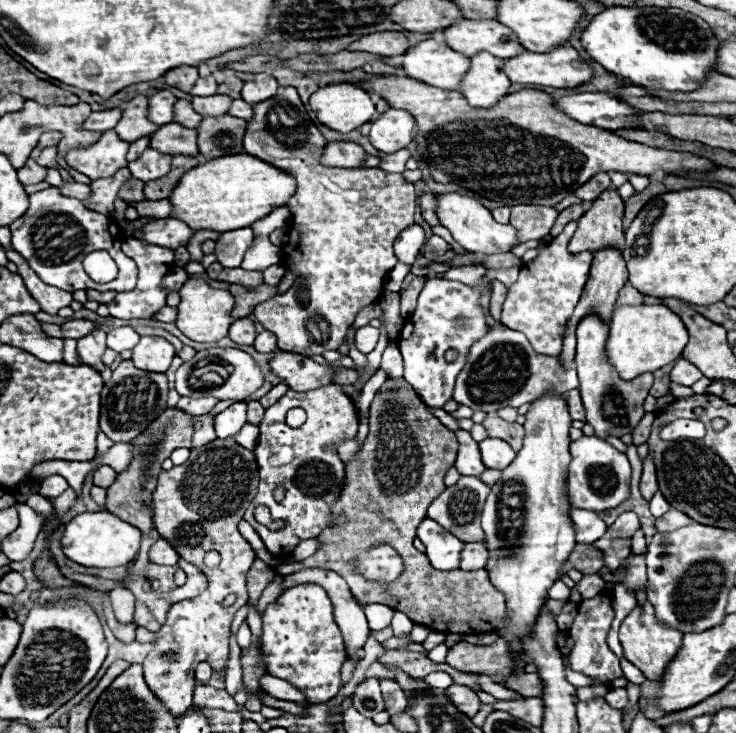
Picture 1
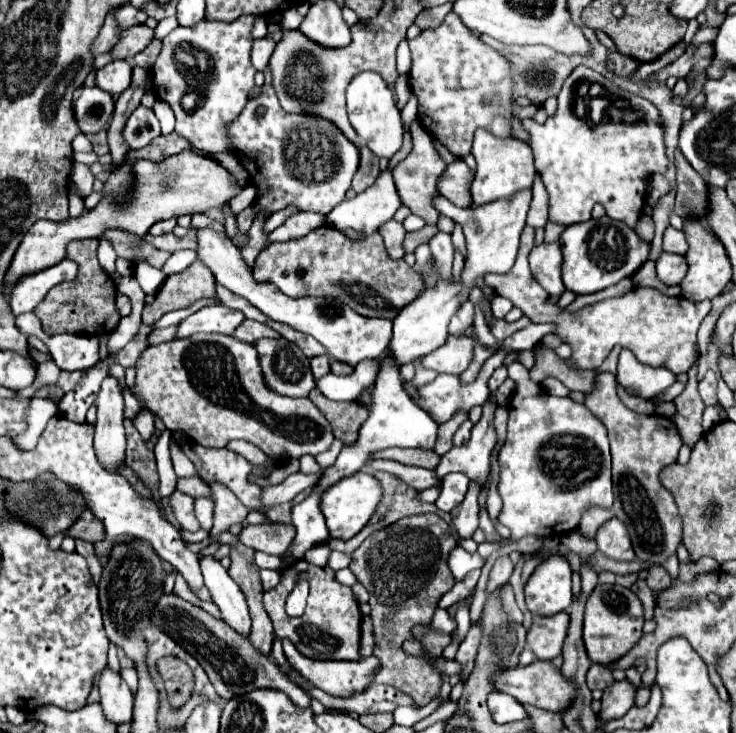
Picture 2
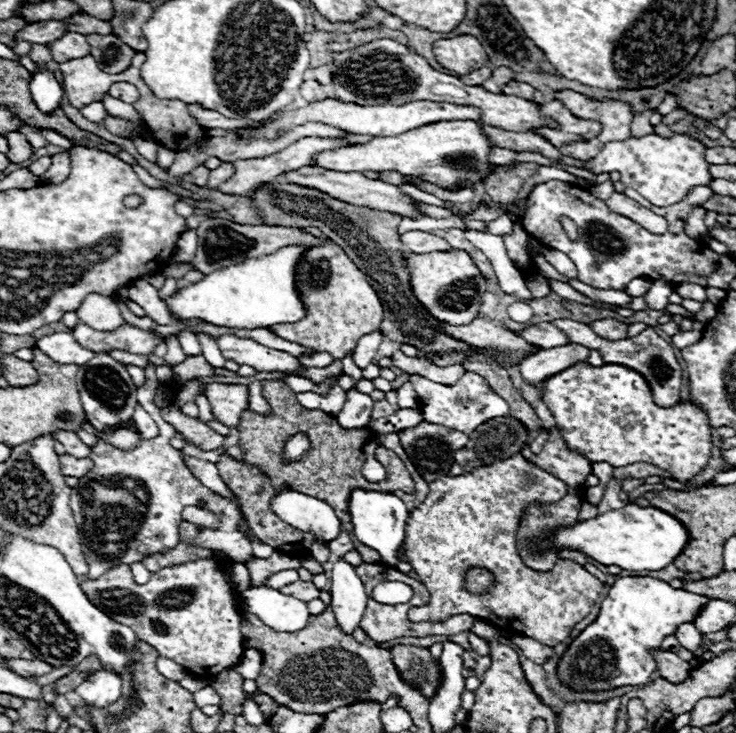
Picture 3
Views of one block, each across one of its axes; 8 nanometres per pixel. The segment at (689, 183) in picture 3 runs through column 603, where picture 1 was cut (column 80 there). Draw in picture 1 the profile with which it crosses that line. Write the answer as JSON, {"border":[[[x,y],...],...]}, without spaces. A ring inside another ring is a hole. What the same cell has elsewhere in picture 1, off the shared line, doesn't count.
{"border":[[[108,130],[100,136],[100,140],[96,144],[92,144],[92,148],[80,148],[80,150],[70,150],[66,154],[66,162],[86,174],[90,180],[98,180],[98,178],[110,178],[114,176],[120,168],[128,166],[126,160],[126,152],[128,152],[128,142],[120,140],[118,134],[114,130]]]}

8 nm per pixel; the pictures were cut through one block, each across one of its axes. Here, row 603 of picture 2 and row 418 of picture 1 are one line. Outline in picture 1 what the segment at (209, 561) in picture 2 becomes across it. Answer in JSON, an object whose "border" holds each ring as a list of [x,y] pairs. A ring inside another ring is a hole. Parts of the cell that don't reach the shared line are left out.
{"border":[[[234,402],[232,406],[222,410],[214,418],[214,428],[216,428],[216,434],[220,440],[238,434],[244,424],[246,424],[246,404],[244,402],[238,402],[238,404]]]}

